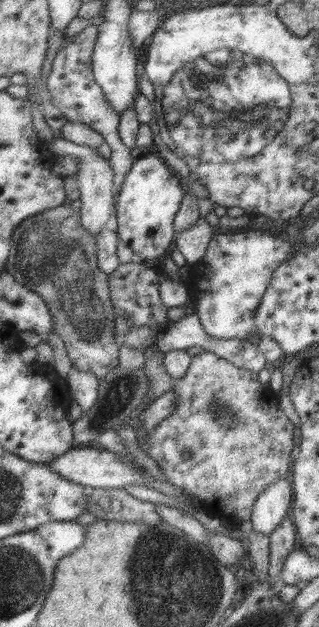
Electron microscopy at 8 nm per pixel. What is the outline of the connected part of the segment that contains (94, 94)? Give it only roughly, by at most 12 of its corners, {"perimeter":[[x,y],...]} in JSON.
{"perimeter":[[95,23],[55,54],[45,87],[110,148],[114,198],[134,153],[92,73]]}

